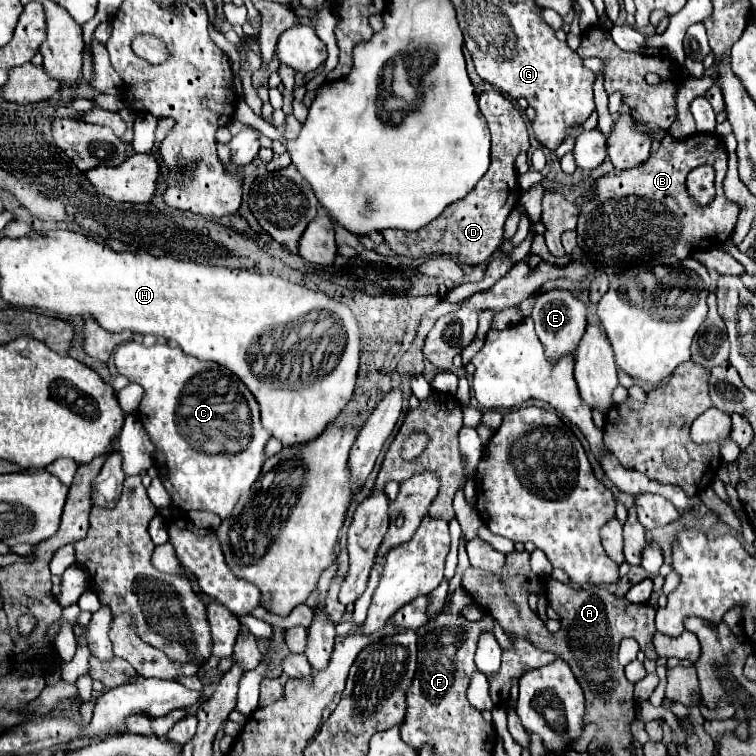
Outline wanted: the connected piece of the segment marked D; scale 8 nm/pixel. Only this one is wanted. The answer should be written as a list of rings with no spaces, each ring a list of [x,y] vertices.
[[[491,88],[479,96],[479,110],[487,120],[491,132],[491,166],[477,182],[477,186],[461,200],[447,206],[429,226],[417,232],[405,230],[381,230],[387,246],[405,258],[431,258],[431,256],[445,256],[467,266],[475,266],[487,262],[491,254],[503,246],[503,224],[513,210],[515,202],[519,200],[519,184],[517,184],[517,170],[515,158],[519,152],[529,148],[529,134],[527,126],[519,114],[519,110],[509,102],[499,90]]]

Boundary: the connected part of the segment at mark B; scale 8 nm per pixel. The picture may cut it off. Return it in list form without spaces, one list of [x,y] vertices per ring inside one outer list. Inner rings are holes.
[[[693,134],[687,140],[675,140],[673,136],[665,136],[661,140],[661,146],[657,152],[653,152],[641,166],[635,166],[631,170],[623,170],[617,174],[607,174],[599,178],[593,186],[597,188],[597,198],[585,200],[579,198],[575,204],[581,208],[579,222],[577,222],[577,244],[583,250],[583,254],[595,264],[597,270],[607,274],[617,274],[625,268],[647,264],[655,256],[677,256],[687,258],[689,252],[707,250],[707,248],[719,248],[725,244],[735,228],[739,206],[725,198],[723,194],[723,180],[727,172],[727,146],[721,136],[717,134]],[[703,164],[711,164],[717,172],[715,188],[721,184],[721,192],[717,192],[715,200],[709,206],[697,206],[695,200],[689,196],[685,180],[687,174]]]

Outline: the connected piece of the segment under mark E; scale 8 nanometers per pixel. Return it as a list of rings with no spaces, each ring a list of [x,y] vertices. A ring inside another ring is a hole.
[[[547,290],[539,298],[535,298],[535,308],[533,308],[531,318],[535,322],[537,336],[539,336],[541,344],[545,346],[547,360],[555,364],[559,358],[563,358],[567,354],[575,354],[575,350],[581,342],[581,336],[585,332],[585,326],[587,326],[587,320],[585,320],[587,308],[581,300],[577,300],[567,290]]]

